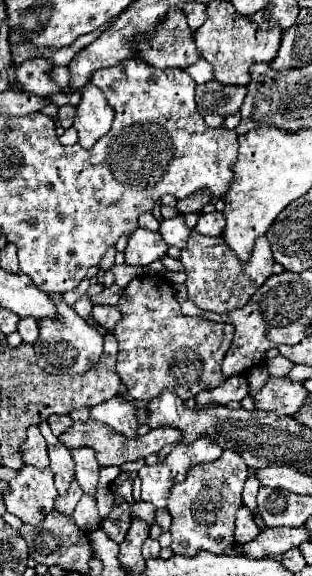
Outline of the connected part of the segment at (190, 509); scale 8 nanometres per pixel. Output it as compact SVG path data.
M223 451L223 455L213 463L201 463L191 467L183 483L175 483L169 491L167 511L173 517L171 549L177 555L193 557L197 551L205 549L211 553L223 553L231 543L235 543L235 513L243 505L241 491L249 477L249 467L243 463L237 451Z

